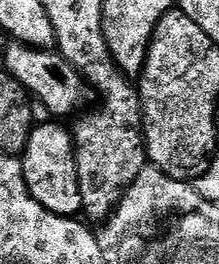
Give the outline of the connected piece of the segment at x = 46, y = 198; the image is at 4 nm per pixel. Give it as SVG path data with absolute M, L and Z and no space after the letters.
M50 122L48 124L36 124L29 134L29 142L25 146L25 150L21 153L23 161L23 173L25 174L25 182L29 186L29 194L37 202L41 202L41 206L45 206L45 210L49 210L58 216L78 217L83 211L83 203L81 202L81 190L77 182L77 162L75 161L75 141L72 133L62 128L62 123Z

